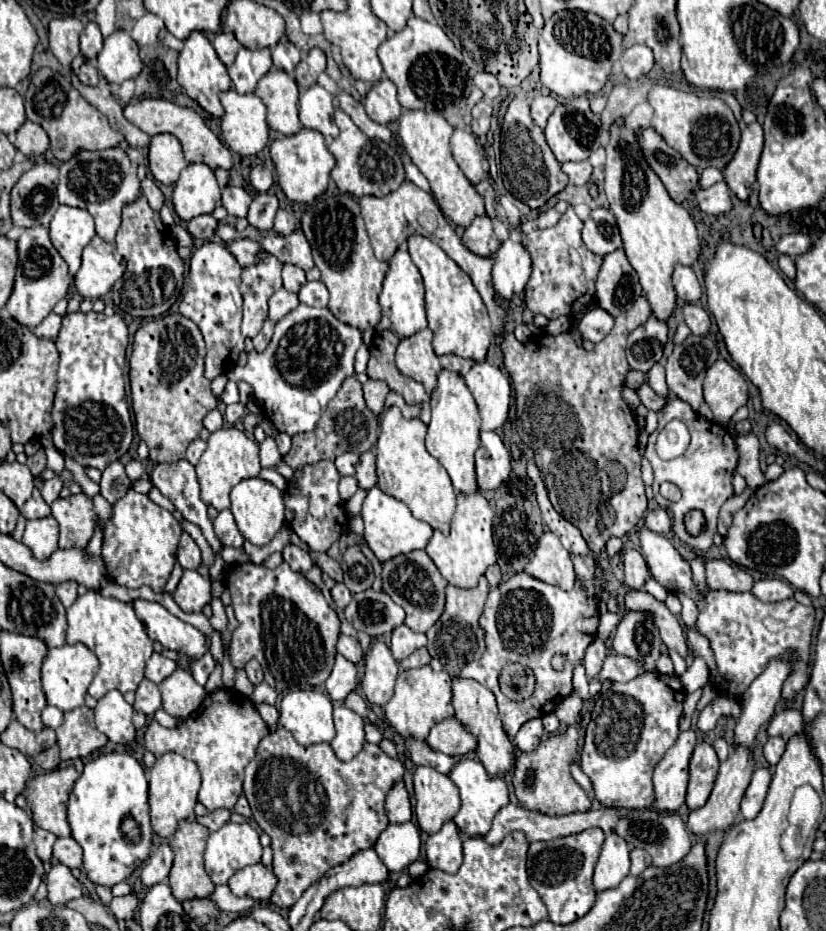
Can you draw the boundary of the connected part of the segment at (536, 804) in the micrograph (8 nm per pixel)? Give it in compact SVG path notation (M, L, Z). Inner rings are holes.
M573 726L567 728L563 734L555 734L543 738L539 746L531 752L519 754L513 772L513 786L515 796L523 808L535 810L547 816L563 816L571 812L587 812L591 808L591 800L585 790L573 780L569 772L569 764L577 754L577 730Z

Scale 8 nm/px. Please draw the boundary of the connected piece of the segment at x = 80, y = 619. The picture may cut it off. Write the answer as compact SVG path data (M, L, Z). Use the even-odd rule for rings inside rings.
M89 590L85 596L79 596L67 610L67 622L67 644L81 642L99 658L99 672L89 686L89 694L93 698L99 700L109 690L119 690L121 694L137 690L139 682L143 680L143 668L153 654L153 646L131 604L105 598Z

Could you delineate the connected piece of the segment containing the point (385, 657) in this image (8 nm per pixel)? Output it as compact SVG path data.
M373 640L371 650L365 656L365 676L363 676L363 692L373 706L385 706L395 688L397 678L397 662L391 656L391 650L383 640Z

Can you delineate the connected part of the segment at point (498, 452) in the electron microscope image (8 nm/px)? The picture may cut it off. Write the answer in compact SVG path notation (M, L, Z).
M481 432L481 446L475 452L479 490L499 488L511 474L511 456L497 432Z

